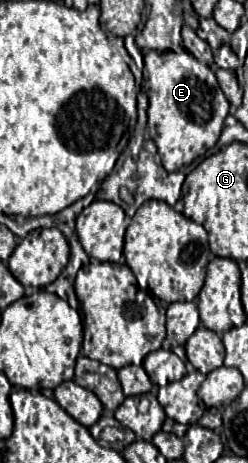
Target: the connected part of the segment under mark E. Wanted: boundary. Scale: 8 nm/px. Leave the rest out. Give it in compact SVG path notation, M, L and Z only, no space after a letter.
M148 51L144 56L144 90L148 96L147 130L158 147L166 171L178 171L212 149L230 111L216 75L188 51Z

